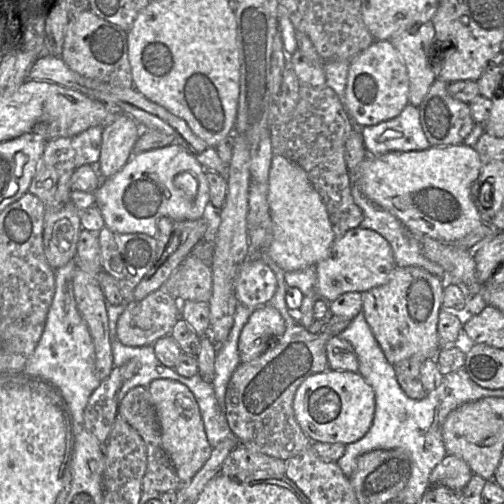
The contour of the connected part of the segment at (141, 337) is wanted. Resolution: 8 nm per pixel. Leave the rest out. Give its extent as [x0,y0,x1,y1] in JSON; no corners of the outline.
[116,286,180,347]

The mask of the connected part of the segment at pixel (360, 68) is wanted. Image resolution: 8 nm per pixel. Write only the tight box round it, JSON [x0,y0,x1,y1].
[344,40,409,126]

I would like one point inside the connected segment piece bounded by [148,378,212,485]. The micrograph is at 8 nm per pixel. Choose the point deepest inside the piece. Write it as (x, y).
(184, 439)

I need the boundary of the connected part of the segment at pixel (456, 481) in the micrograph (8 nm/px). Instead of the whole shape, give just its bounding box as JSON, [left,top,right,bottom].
[430,455,473,490]

